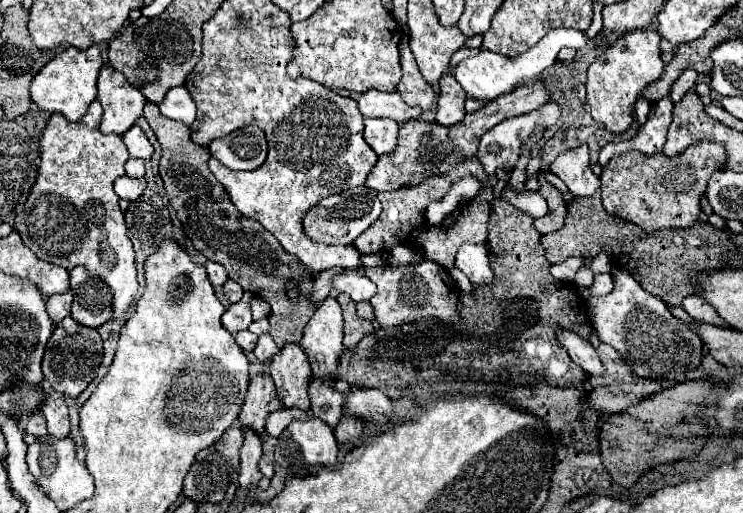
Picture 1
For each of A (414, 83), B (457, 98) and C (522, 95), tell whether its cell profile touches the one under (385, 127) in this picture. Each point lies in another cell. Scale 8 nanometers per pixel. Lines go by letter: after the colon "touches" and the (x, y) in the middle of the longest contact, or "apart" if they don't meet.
A: apart
B: apart
C: touches (396, 143)

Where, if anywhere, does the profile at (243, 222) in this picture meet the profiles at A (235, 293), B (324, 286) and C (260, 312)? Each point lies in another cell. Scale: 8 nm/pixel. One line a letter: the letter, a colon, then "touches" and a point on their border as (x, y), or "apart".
A: touches (237, 283)
B: touches (311, 290)
C: touches (267, 303)

